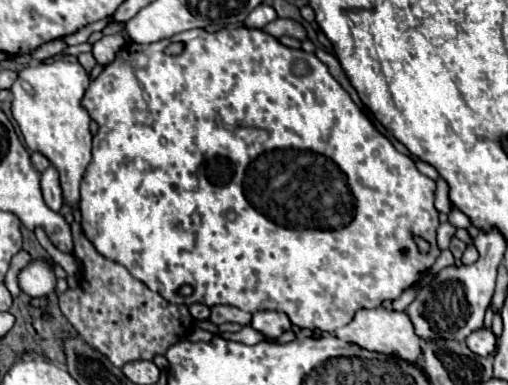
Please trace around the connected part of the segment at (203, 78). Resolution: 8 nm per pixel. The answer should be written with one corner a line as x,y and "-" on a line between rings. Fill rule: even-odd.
238,27
220,29
216,33
190,29
150,45
128,43
90,83
82,97
82,107
88,111
92,121
98,123
92,161
80,189
82,229
98,253
124,265
138,281
146,283
146,287
160,293
170,303
202,303
208,307
234,305
248,313
274,309
284,311
298,327
334,331
348,323
358,309
374,309
386,299
398,299
398,295
410,289
440,255
440,247
436,243
436,229
440,221
434,207
434,181
422,175
408,155
400,153
388,137
382,137
382,133
376,131
372,121
360,111
360,107
314,53
284,47
276,37
262,29
-
170,43
182,43
184,51
180,55
166,55
164,49
-
294,59
306,59
310,73
294,77
290,71
-
414,237
424,237
430,243
428,255
418,251
-
182,285
190,285
194,293
190,297
182,297
178,293

